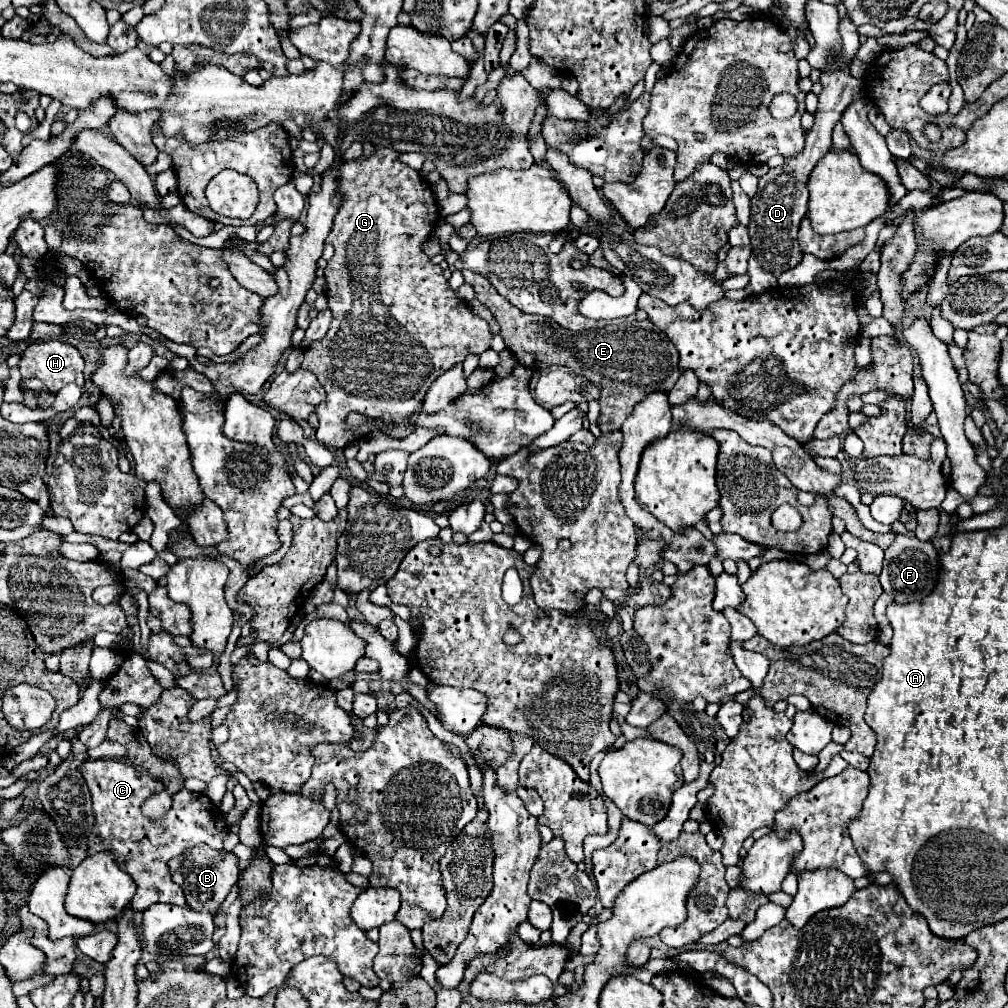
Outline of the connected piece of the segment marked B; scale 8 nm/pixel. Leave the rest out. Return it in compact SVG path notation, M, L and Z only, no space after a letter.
M197 845L197 847L181 853L181 857L169 859L169 871L171 871L173 881L177 885L181 885L187 905L193 909L209 909L211 913L215 913L217 907L225 901L227 893L231 891L231 885L237 881L237 875L239 875L237 857L233 853L215 851L209 845Z

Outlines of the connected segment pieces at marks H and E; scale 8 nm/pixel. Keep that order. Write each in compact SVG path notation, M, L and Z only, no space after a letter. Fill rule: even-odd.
M57 339L29 345L19 361L21 377L37 377L49 393L57 393L67 383L83 387L83 365L83 357L73 345Z
M469 269L461 271L465 283L473 285L475 299L483 303L497 323L501 325L501 337L519 365L531 371L543 371L551 365L563 365L573 373L587 377L601 387L601 425L603 433L621 429L623 421L631 415L633 407L653 391L669 391L679 379L679 355L673 343L661 333L649 319L607 325L603 329L591 329L583 333L569 333L541 315L529 315L513 307L503 299L487 277Z

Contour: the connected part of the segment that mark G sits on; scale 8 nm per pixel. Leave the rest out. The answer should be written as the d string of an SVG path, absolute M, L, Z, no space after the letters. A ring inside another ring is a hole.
M375 147L375 153L371 157L359 157L355 161L347 161L341 165L341 189L345 193L343 205L335 217L333 229L327 237L327 243L331 243L335 247L335 255L329 259L327 267L325 267L325 281L327 281L327 301L329 301L329 309L333 311L333 321L329 327L329 333L325 333L325 337L313 345L309 345L309 349L305 349L305 361L303 361L303 369L311 371L321 387L325 389L325 401L321 401L321 405L317 405L315 413L319 417L319 429L315 431L315 437L319 443L323 443L329 449L345 449L349 445L349 441L353 441L349 427L345 425L345 417L349 413L361 413L363 417L371 417L373 421L377 421L377 429L369 429L365 425L365 429L361 429L361 435L367 437L371 433L387 433L393 439L405 439L407 435L411 435L409 431L409 417L413 413L419 413L421 403L425 399L425 393L429 391L429 385L433 385L433 381L445 373L447 369L451 369L453 365L459 365L465 361L467 355L481 355L483 351L487 351L491 347L491 331L487 321L483 321L481 317L477 317L469 303L459 299L455 295L455 291L449 287L449 281L443 277L443 269L439 265L433 265L429 261L429 257L423 253L423 243L427 241L427 237L433 233L437 221L439 221L439 211L435 209L435 197L431 191L431 185L419 175L419 171L411 169L409 165L405 165L403 161L399 161L399 153L395 149L389 147Z

